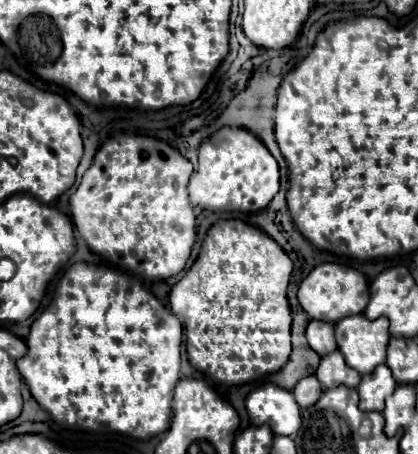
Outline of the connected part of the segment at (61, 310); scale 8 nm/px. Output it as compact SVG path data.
M76 262L72 264L64 276L58 282L56 288L56 296L52 300L52 304L34 320L30 334L26 338L28 344L28 354L24 358L20 358L16 362L24 382L28 384L34 400L52 414L54 420L68 424L68 426L82 426L88 430L98 430L98 428L110 428L114 432L122 432L122 434L130 434L134 438L152 438L156 434L162 434L168 430L170 424L170 416L172 416L172 392L176 382L180 380L180 344L182 344L182 324L180 320L172 314L172 310L164 308L162 302L148 292L140 280L136 280L134 276L126 274L126 272L118 272L118 270L110 270L106 266L96 266L96 264L86 264L86 262Z

